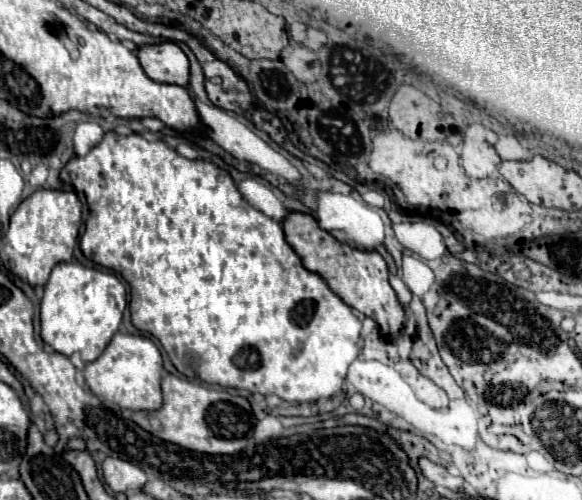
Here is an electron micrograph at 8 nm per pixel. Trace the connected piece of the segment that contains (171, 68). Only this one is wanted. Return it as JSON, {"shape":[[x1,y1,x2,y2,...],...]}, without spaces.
{"shape":[[163,41,159,45,137,47,137,57,147,73,157,83,189,83,189,59,173,41]]}

